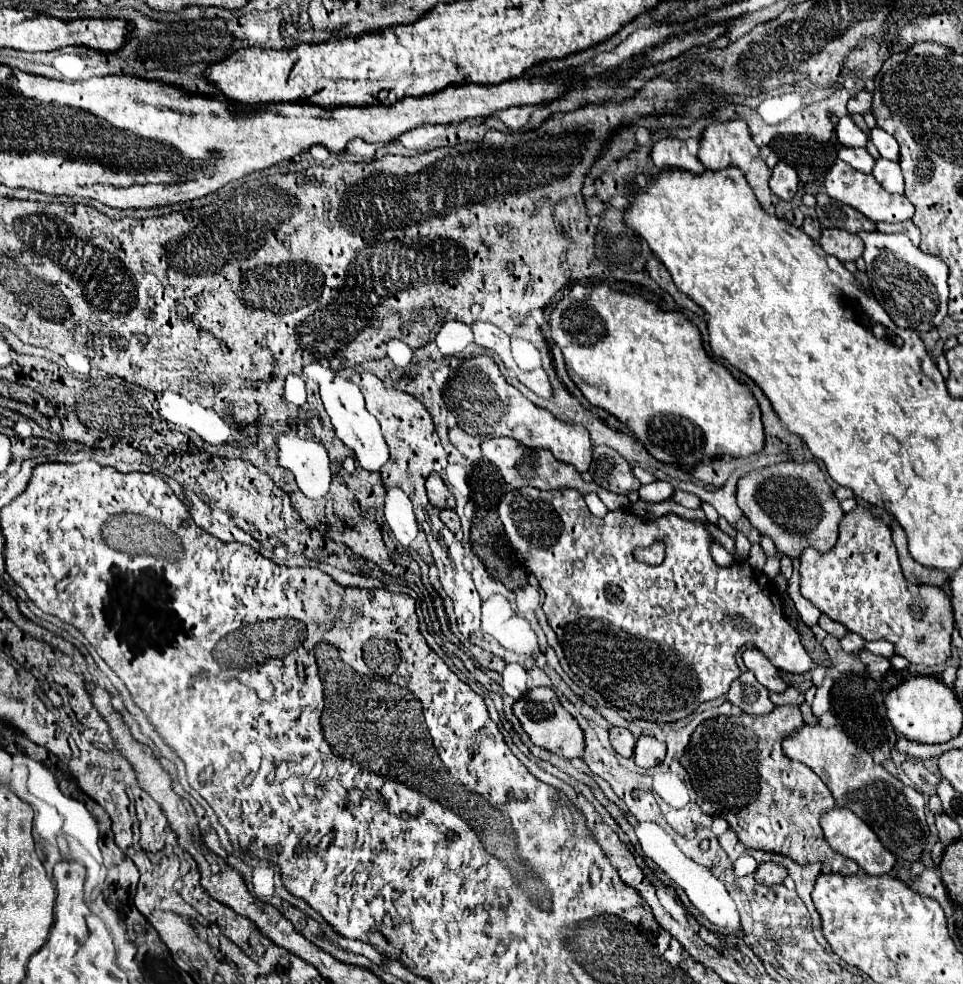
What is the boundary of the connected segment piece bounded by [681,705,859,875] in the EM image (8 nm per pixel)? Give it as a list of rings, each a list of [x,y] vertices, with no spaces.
[[[791,705],[775,707],[773,713],[767,715],[747,715],[747,713],[733,715],[733,717],[721,715],[701,723],[695,729],[681,761],[691,777],[691,785],[699,797],[701,809],[711,817],[723,817],[729,823],[729,827],[737,833],[739,843],[743,843],[745,847],[771,851],[771,853],[775,851],[779,855],[793,859],[799,865],[809,865],[819,861],[827,869],[831,869],[831,873],[853,875],[857,873],[859,865],[849,857],[835,853],[827,845],[823,837],[823,829],[819,825],[819,817],[835,807],[835,799],[831,791],[807,765],[789,759],[781,749],[781,741],[791,737],[801,727],[803,727],[801,711],[799,707],[791,707]]]

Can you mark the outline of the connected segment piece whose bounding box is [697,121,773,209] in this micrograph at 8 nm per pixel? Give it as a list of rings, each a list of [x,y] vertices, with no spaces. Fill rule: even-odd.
[[[729,121],[729,123],[715,123],[711,127],[707,127],[707,131],[703,133],[701,139],[701,147],[699,147],[699,161],[705,165],[707,171],[721,171],[727,167],[739,167],[745,173],[747,183],[751,185],[753,193],[757,195],[759,203],[763,209],[769,209],[771,203],[771,189],[769,189],[769,177],[771,177],[771,169],[765,165],[765,161],[761,159],[759,147],[753,143],[753,139],[749,137],[749,129],[745,121]]]

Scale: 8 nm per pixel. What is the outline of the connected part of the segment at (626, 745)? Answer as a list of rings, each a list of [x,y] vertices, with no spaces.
[[[611,727],[611,745],[615,749],[615,753],[619,753],[621,757],[631,757],[633,749],[635,749],[635,737],[621,727]]]

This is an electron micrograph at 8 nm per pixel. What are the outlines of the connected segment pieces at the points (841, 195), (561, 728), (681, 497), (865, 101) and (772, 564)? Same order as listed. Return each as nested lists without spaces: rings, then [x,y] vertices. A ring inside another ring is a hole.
[[[837,161],[829,173],[825,175],[825,193],[829,197],[833,197],[835,201],[839,203],[847,203],[849,207],[857,209],[859,213],[863,213],[867,219],[875,221],[875,223],[881,223],[881,221],[887,221],[887,223],[899,223],[899,221],[907,221],[913,217],[913,205],[911,201],[905,197],[905,195],[893,195],[893,193],[887,193],[877,181],[873,175],[865,175],[853,167],[849,167],[845,161]]]
[[[549,687],[529,689],[513,705],[513,715],[519,719],[523,731],[529,735],[531,743],[535,743],[537,747],[543,747],[543,749],[557,753],[557,755],[563,755],[567,759],[583,755],[583,731],[579,729],[577,721],[563,709],[563,705],[559,703],[553,689],[549,689]]]
[[[675,491],[673,501],[679,501],[683,507],[689,507],[689,509],[701,507],[701,499],[697,495],[691,495],[691,493],[685,493],[685,491]]]
[[[869,91],[857,93],[853,99],[849,99],[847,111],[849,111],[849,115],[853,115],[853,113],[859,113],[859,115],[869,113],[871,111],[871,93]]]
[[[775,553],[773,557],[767,557],[767,563],[765,563],[763,573],[765,573],[769,579],[775,579],[775,577],[779,575],[779,559],[781,559],[779,553]]]

